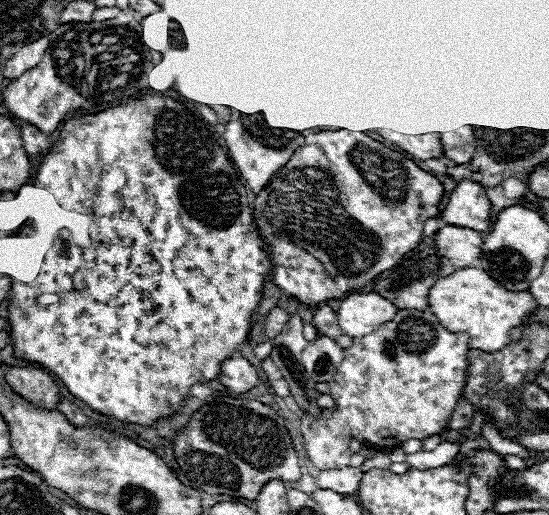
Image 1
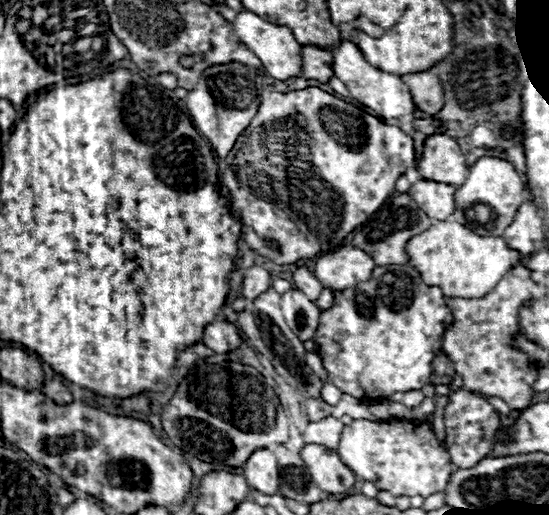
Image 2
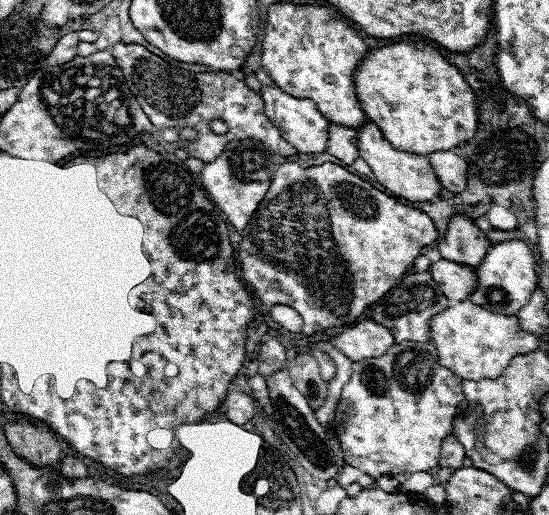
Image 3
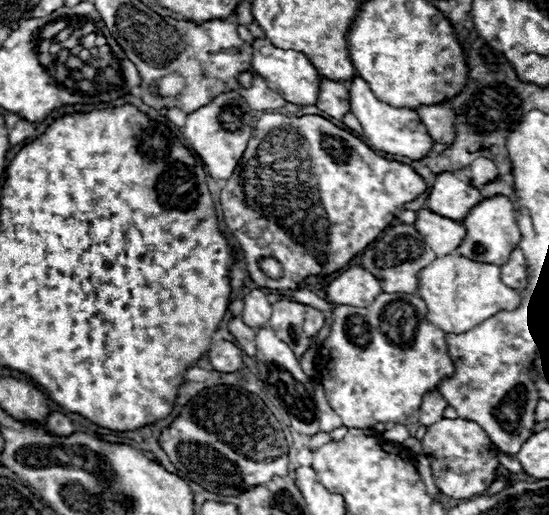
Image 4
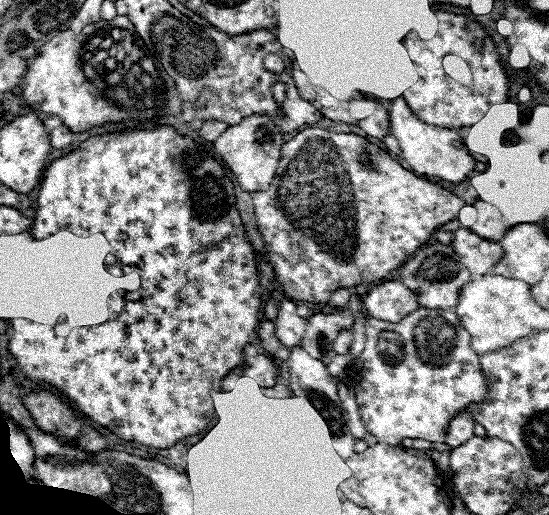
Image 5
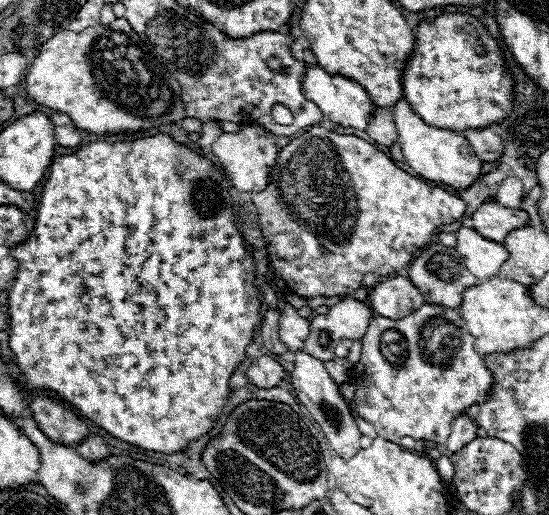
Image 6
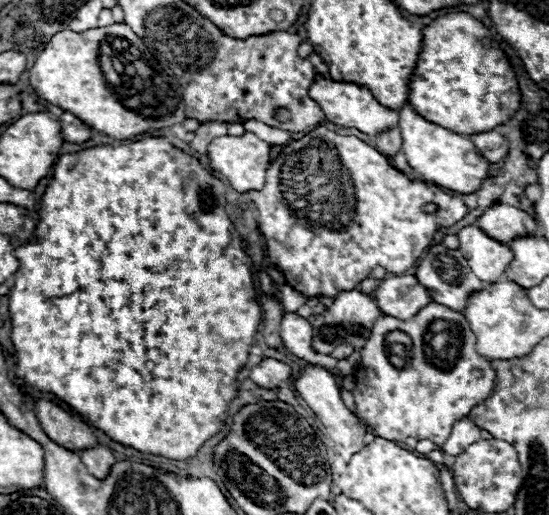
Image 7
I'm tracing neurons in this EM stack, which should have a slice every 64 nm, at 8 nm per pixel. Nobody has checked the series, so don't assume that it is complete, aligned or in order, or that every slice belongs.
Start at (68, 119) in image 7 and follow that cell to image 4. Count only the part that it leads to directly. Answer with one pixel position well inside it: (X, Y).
(18, 130)

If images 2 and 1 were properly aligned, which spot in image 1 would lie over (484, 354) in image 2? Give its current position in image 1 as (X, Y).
(505, 405)

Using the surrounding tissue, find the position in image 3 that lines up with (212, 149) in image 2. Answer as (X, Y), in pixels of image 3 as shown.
(228, 222)

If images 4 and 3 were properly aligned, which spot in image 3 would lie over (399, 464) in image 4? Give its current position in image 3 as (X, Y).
(418, 513)

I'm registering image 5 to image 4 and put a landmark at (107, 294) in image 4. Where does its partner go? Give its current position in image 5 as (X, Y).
(138, 305)

